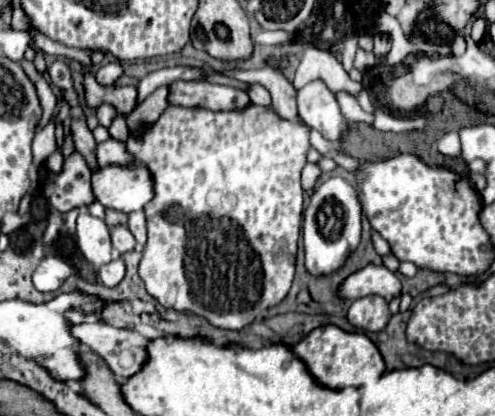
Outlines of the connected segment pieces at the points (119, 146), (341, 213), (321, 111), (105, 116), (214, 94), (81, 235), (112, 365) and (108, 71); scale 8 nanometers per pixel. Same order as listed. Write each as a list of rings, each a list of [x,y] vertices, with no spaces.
[[[108,138],[106,142],[98,144],[96,156],[98,156],[100,166],[124,166],[124,168],[128,168],[134,164],[134,156],[126,150],[126,142],[120,142],[114,138]]]
[[[328,178],[320,186],[314,188],[314,194],[310,196],[310,204],[304,210],[304,266],[308,274],[312,276],[328,276],[336,270],[340,270],[346,262],[346,258],[358,248],[362,234],[362,206],[358,202],[356,188],[346,182],[344,178]]]
[[[312,80],[304,88],[296,92],[296,104],[300,118],[316,128],[326,140],[334,140],[342,136],[342,128],[350,124],[334,98],[334,94],[326,88],[322,80]]]
[[[102,104],[98,110],[96,110],[96,118],[98,118],[98,122],[102,124],[102,126],[110,126],[110,122],[114,120],[118,116],[118,112],[114,110],[114,106],[110,106],[110,104]]]
[[[178,80],[174,92],[168,94],[168,102],[176,106],[192,106],[192,108],[206,108],[212,112],[230,112],[230,110],[244,110],[252,102],[244,90],[218,86],[204,80],[186,82]]]
[[[92,214],[78,216],[78,248],[84,258],[98,270],[100,266],[112,260],[112,244],[110,244],[110,228],[102,218]]]
[[[96,320],[72,324],[70,334],[82,346],[88,346],[92,352],[96,352],[118,380],[122,376],[130,376],[130,372],[136,372],[138,364],[146,360],[148,338],[136,332],[120,330]]]
[[[104,64],[102,68],[96,70],[96,80],[102,86],[110,86],[110,84],[114,84],[122,76],[122,72],[124,70],[122,70],[120,64]]]

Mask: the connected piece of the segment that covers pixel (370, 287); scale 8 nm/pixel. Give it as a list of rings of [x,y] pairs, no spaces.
[[[370,264],[344,280],[340,288],[340,296],[348,300],[356,300],[356,298],[376,294],[390,302],[392,298],[400,296],[400,290],[402,290],[402,284],[394,272],[390,272],[384,266]]]

